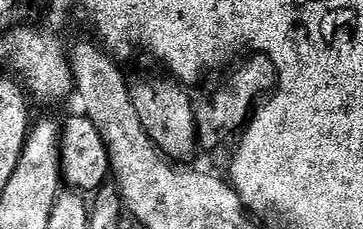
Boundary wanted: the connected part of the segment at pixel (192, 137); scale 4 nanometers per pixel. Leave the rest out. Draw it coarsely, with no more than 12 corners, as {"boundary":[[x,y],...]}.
{"boundary":[[168,74],[131,85],[146,134],[172,162],[198,152],[194,100]]}

